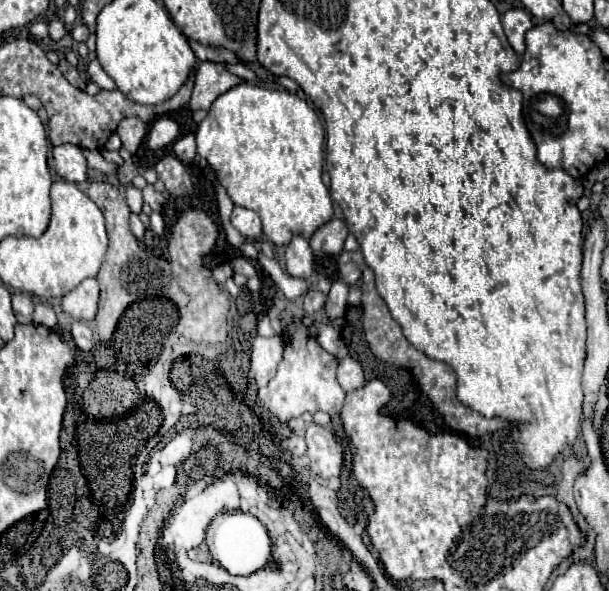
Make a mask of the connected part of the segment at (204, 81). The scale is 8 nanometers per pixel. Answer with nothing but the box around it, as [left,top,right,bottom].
[191,62,243,110]

